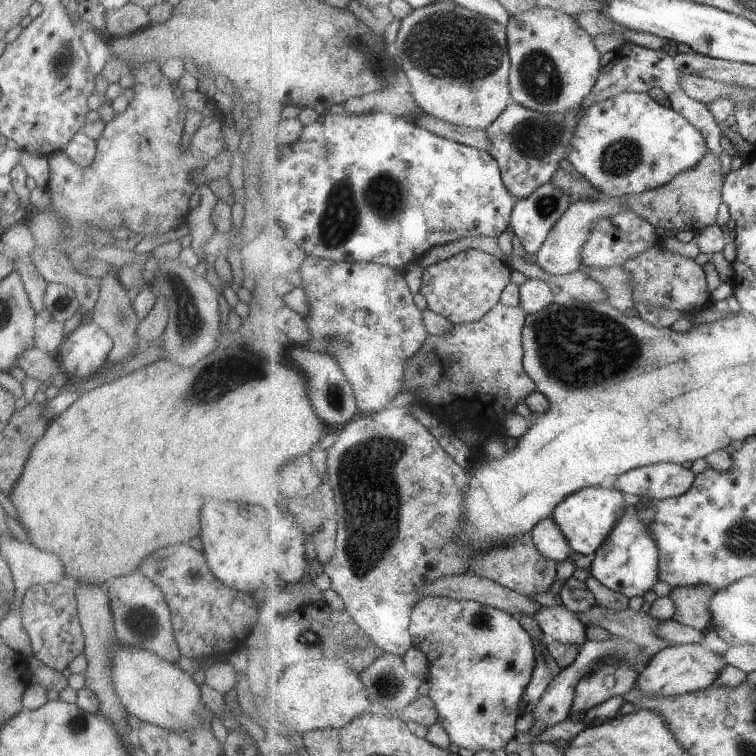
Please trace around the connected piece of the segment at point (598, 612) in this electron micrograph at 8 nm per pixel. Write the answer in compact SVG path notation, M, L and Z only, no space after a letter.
M597 604L588 611L577 613L579 620L586 627L596 626L604 628L611 632L612 635L627 638L631 642L636 642L642 647L657 644L661 647L669 647L669 642L665 642L663 638L659 638L655 634L655 628L661 624L662 620L653 618L649 612L645 610L622 610L615 611L603 608Z

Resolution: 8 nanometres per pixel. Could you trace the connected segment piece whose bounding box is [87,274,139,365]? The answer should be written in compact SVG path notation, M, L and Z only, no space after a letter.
M103 276L99 278L99 296L94 307L89 310L87 318L93 321L99 328L105 331L105 334L112 340L111 350L107 353L107 365L117 364L127 361L135 353L137 346L137 325L138 318L133 310L127 291L121 287L116 276Z

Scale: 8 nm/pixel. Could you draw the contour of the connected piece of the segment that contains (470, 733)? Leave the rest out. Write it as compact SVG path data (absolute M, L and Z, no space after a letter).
M430 595L417 602L415 608L413 608L413 612L411 612L410 632L412 634L413 644L426 655L429 670L427 682L430 686L428 696L435 702L435 706L437 706L437 710L439 710L438 723L445 726L445 730L449 732L453 744L461 748L468 748L473 752L479 752L479 750L503 750L503 748L517 736L515 724L517 724L520 715L519 702L521 702L521 698L523 698L523 692L525 692L525 688L527 688L537 664L537 650L534 640L530 636L530 632L527 632L527 629L523 628L520 619L515 615L509 614L509 612L493 608L493 606L487 606L487 604L483 604L482 602Z

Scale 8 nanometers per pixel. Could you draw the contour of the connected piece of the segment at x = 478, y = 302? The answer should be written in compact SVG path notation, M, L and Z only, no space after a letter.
M466 249L448 259L429 265L425 269L420 292L426 299L427 308L448 318L454 325L471 323L483 318L491 308L500 302L502 292L511 282L511 271L503 260L499 260L487 252L479 249Z

